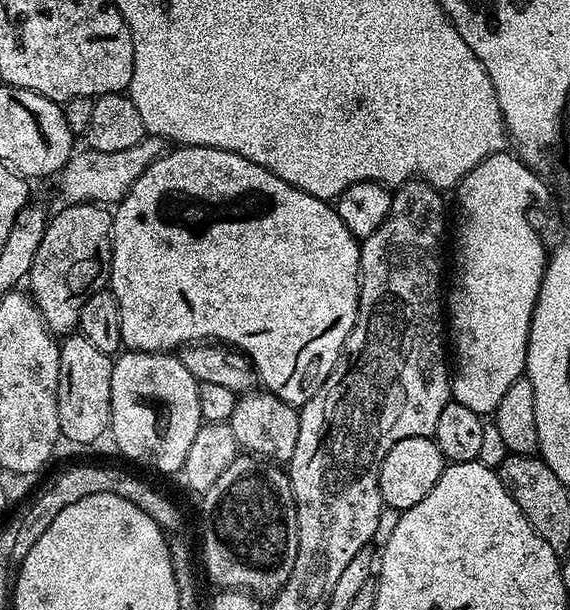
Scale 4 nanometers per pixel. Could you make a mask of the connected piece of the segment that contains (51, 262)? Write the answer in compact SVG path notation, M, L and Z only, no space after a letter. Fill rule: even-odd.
M85 202L68 204L56 217L53 215L47 221L26 285L30 299L35 302L49 332L71 333L79 325L80 311L86 298L109 283L112 275L112 217L113 213L107 207Z

